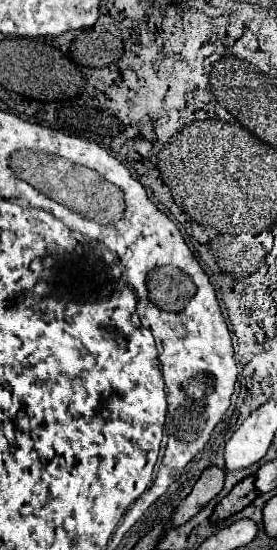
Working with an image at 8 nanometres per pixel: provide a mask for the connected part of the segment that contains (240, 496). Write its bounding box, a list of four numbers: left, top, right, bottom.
[212,475,258,521]

